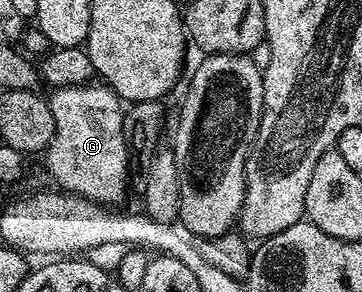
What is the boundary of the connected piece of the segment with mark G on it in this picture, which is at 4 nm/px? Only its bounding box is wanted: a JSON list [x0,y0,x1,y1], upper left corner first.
[45,85,129,205]

